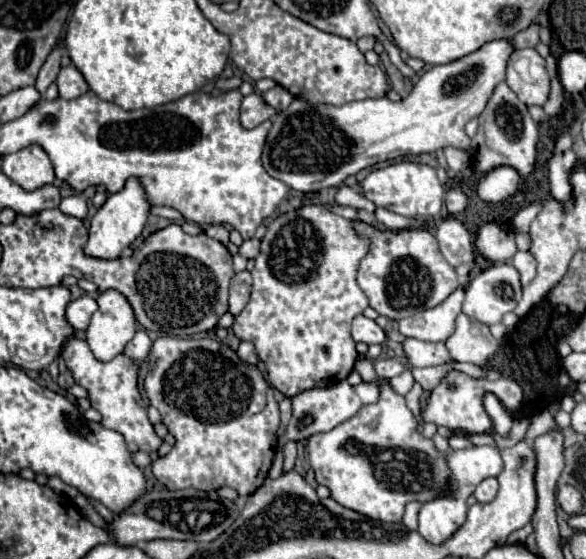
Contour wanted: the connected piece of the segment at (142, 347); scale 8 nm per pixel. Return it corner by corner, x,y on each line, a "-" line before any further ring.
138,330
136,336
126,344
124,354
126,354
128,358
132,358
138,366
142,366
144,360
148,358
148,354
150,354
150,346
152,346
152,340
148,338
146,330

